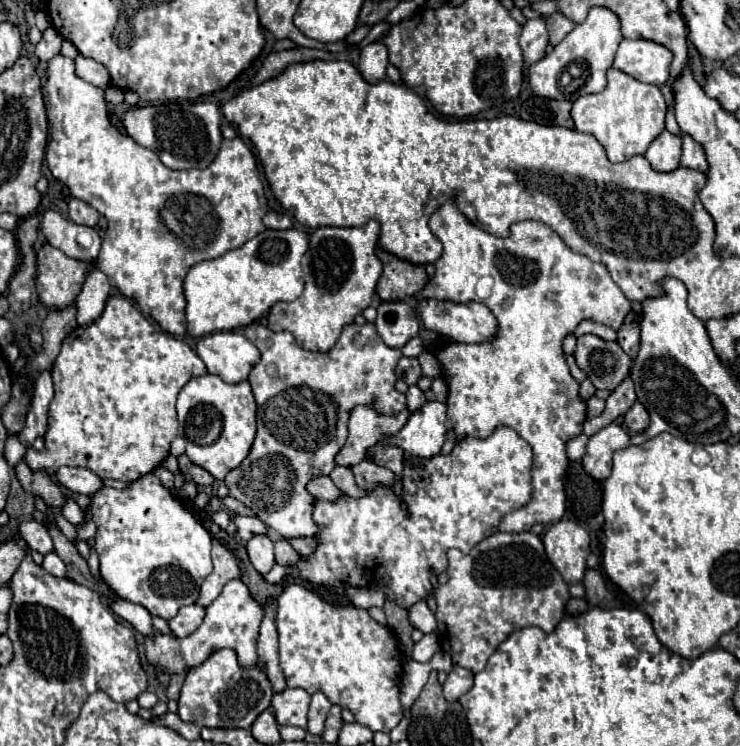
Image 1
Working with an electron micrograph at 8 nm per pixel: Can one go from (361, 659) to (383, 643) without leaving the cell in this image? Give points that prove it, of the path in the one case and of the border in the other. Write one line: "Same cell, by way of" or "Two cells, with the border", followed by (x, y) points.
Same cell, by way of (370, 645)

